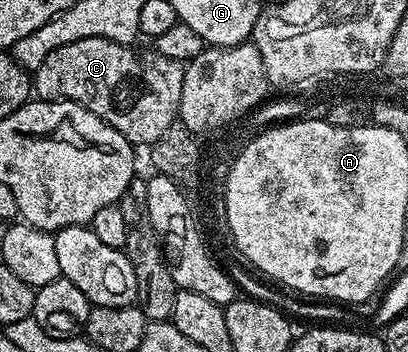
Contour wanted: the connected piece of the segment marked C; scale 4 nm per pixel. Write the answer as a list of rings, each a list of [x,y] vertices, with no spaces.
[[[83,38],[79,42],[67,42],[67,46],[51,50],[51,54],[43,58],[43,66],[32,73],[32,91],[39,100],[73,100],[91,114],[106,120],[115,130],[119,130],[119,134],[127,137],[130,144],[151,146],[156,140],[163,138],[163,134],[167,134],[167,130],[174,127],[178,119],[185,70],[180,60],[168,60],[158,56],[153,50],[140,56],[135,49],[136,47],[116,44],[103,38]]]

